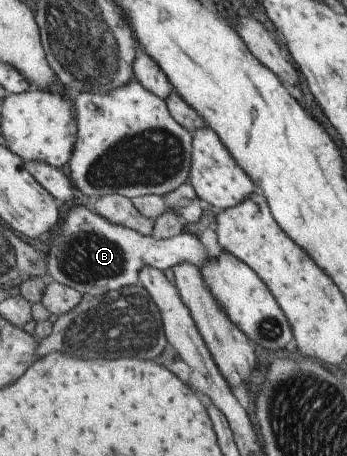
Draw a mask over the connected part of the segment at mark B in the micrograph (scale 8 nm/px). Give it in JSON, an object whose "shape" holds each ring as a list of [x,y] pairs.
{"shape":[[[76,205],[65,208],[63,221],[49,235],[47,251],[49,273],[54,281],[95,297],[123,289],[130,284],[138,284],[140,272],[148,266],[158,270],[173,269],[175,266],[192,262],[200,267],[208,264],[210,252],[194,234],[185,230],[174,238],[156,240],[153,236],[144,236],[128,226],[110,222],[97,211],[92,212],[86,206]]]}

